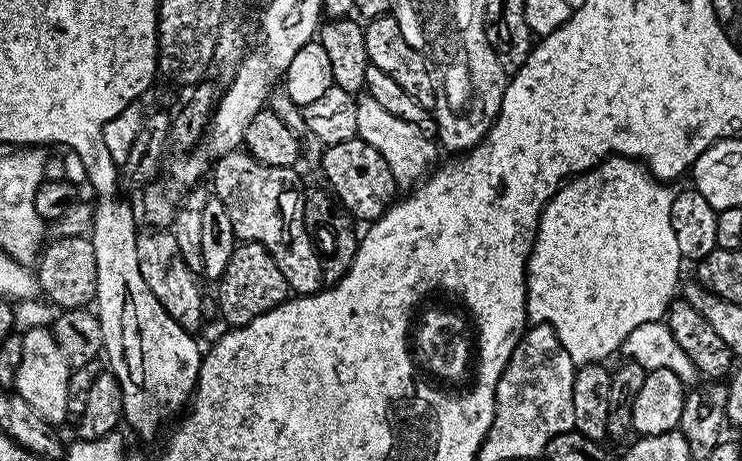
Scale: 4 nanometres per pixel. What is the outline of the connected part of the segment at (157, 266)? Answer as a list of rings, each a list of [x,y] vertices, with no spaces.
[[[148,230],[138,239],[138,266],[142,270],[142,278],[146,278],[146,286],[150,286],[150,294],[162,302],[166,314],[193,334],[199,333],[205,323],[204,296],[200,293],[197,273],[186,266],[182,258],[182,250],[178,250],[178,242],[172,230]]]

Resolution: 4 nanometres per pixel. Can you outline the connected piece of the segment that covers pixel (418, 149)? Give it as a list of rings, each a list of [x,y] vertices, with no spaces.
[[[367,94],[357,99],[356,109],[358,110],[357,137],[374,146],[374,150],[378,150],[378,154],[386,158],[386,166],[390,166],[390,174],[394,174],[397,189],[415,189],[437,167],[437,141],[431,136],[422,134],[422,130],[414,126],[414,122],[394,118],[390,110],[384,109],[379,102],[374,102],[374,98]]]

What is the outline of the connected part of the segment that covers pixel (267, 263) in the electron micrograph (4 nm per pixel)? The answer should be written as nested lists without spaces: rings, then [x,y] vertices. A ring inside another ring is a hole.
[[[247,242],[237,243],[225,273],[219,278],[218,287],[220,293],[216,300],[220,303],[219,319],[225,320],[232,328],[254,322],[254,318],[274,310],[290,296],[286,278],[282,278],[282,270],[278,270],[278,262],[274,262],[274,258],[260,244]]]

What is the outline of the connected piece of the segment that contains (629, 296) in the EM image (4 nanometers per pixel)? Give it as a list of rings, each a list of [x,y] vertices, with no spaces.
[[[609,156],[601,160],[595,168],[588,172],[572,177],[571,180],[560,185],[560,189],[548,199],[548,204],[540,212],[540,225],[534,238],[532,253],[528,259],[528,320],[532,324],[548,324],[556,331],[558,342],[570,354],[573,364],[583,366],[598,364],[607,361],[607,356],[612,356],[621,351],[623,343],[632,330],[643,323],[663,321],[668,307],[672,304],[678,292],[680,280],[680,264],[682,257],[678,250],[678,242],[672,233],[670,222],[670,206],[672,205],[673,189],[667,183],[661,182],[648,171],[641,161],[631,160],[628,156]]]

